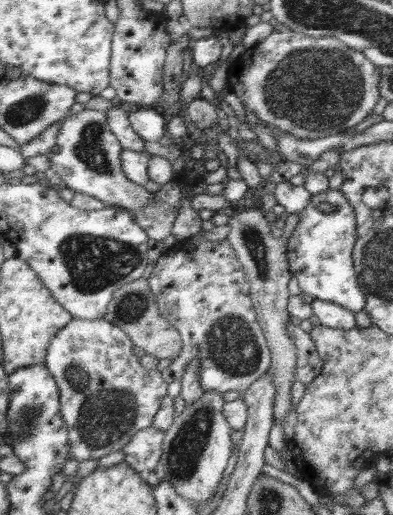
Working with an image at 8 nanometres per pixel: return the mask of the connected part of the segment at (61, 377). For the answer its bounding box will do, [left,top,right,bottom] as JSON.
[44,317,168,462]

